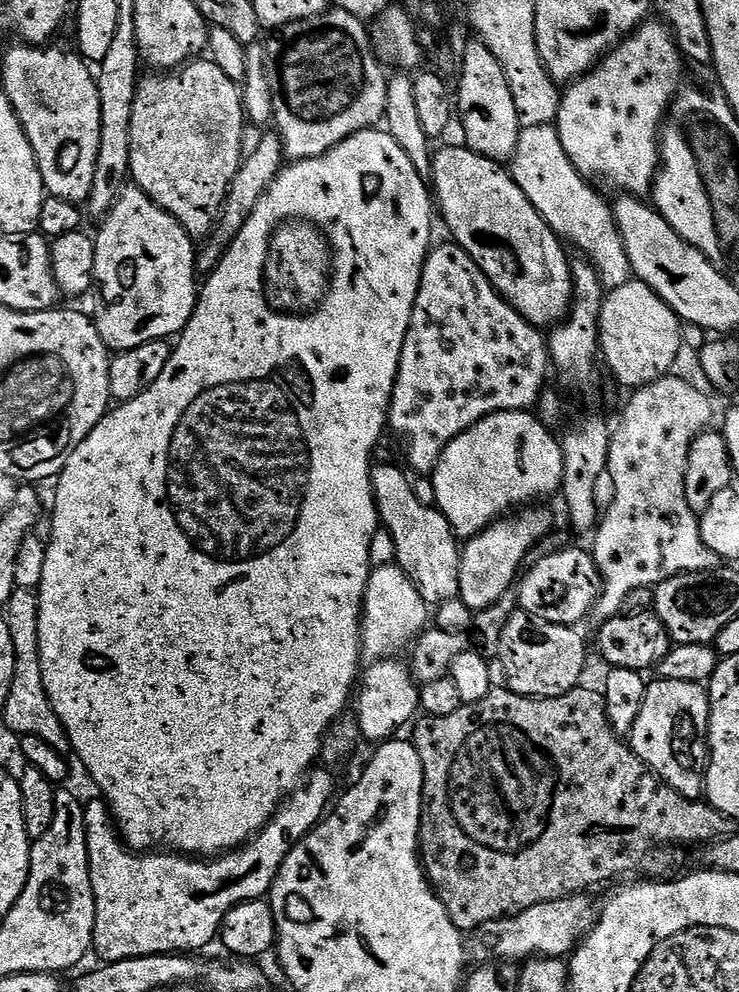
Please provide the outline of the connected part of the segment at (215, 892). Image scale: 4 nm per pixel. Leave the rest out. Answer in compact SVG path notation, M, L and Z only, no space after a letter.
M319 768L309 771L296 791L287 796L280 809L272 815L268 825L247 844L215 858L193 858L183 854L169 854L164 850L156 850L151 854L129 850L114 827L107 803L100 798L92 801L89 799L84 806L84 817L90 882L96 903L92 935L95 955L100 955L101 961L113 964L126 958L157 956L163 952L196 954L204 950L200 948L206 947L211 940L215 941L220 934L222 918L226 918L229 910L242 902L265 899L271 893L272 883L276 881L278 870L290 850L294 850L294 846L298 846L298 842L302 842L302 838L315 830L317 824L324 819L334 795L332 796L331 774L326 769Z

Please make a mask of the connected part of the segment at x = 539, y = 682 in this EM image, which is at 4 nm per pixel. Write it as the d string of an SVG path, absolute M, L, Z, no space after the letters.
M515 611L501 632L498 658L506 674L506 687L520 696L561 696L581 683L588 652L575 627L533 620Z

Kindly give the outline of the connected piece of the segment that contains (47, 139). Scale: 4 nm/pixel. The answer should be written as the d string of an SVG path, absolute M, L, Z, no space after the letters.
M52 46L21 47L10 49L4 56L4 84L2 84L2 90L8 95L8 100L12 103L12 108L16 112L16 116L20 119L22 130L34 150L36 161L38 162L38 170L42 174L42 182L44 183L47 195L66 198L70 202L83 205L91 193L92 185L94 185L95 163L98 162L99 136L102 134L102 105L99 101L99 90L96 85L97 77L90 67L89 61L85 60L83 56L77 54L75 51L72 51L73 53L63 52L60 48L50 48Z

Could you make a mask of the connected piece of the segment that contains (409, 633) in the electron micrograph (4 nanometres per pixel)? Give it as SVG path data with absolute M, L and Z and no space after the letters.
M399 566L373 567L368 577L364 610L360 617L360 646L365 661L393 657L403 644L411 645L430 624L430 605L424 601L416 584Z

